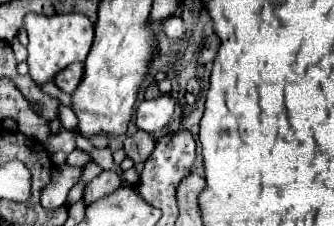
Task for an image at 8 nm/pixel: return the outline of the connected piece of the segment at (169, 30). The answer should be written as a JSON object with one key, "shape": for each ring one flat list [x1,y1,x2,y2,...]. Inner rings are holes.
{"shape":[[171,16,171,18,167,18,167,20,163,22,163,32,165,32,167,38,177,40,177,38,183,36,183,32,185,32,185,24,183,24,183,20,181,20,179,16]]}

